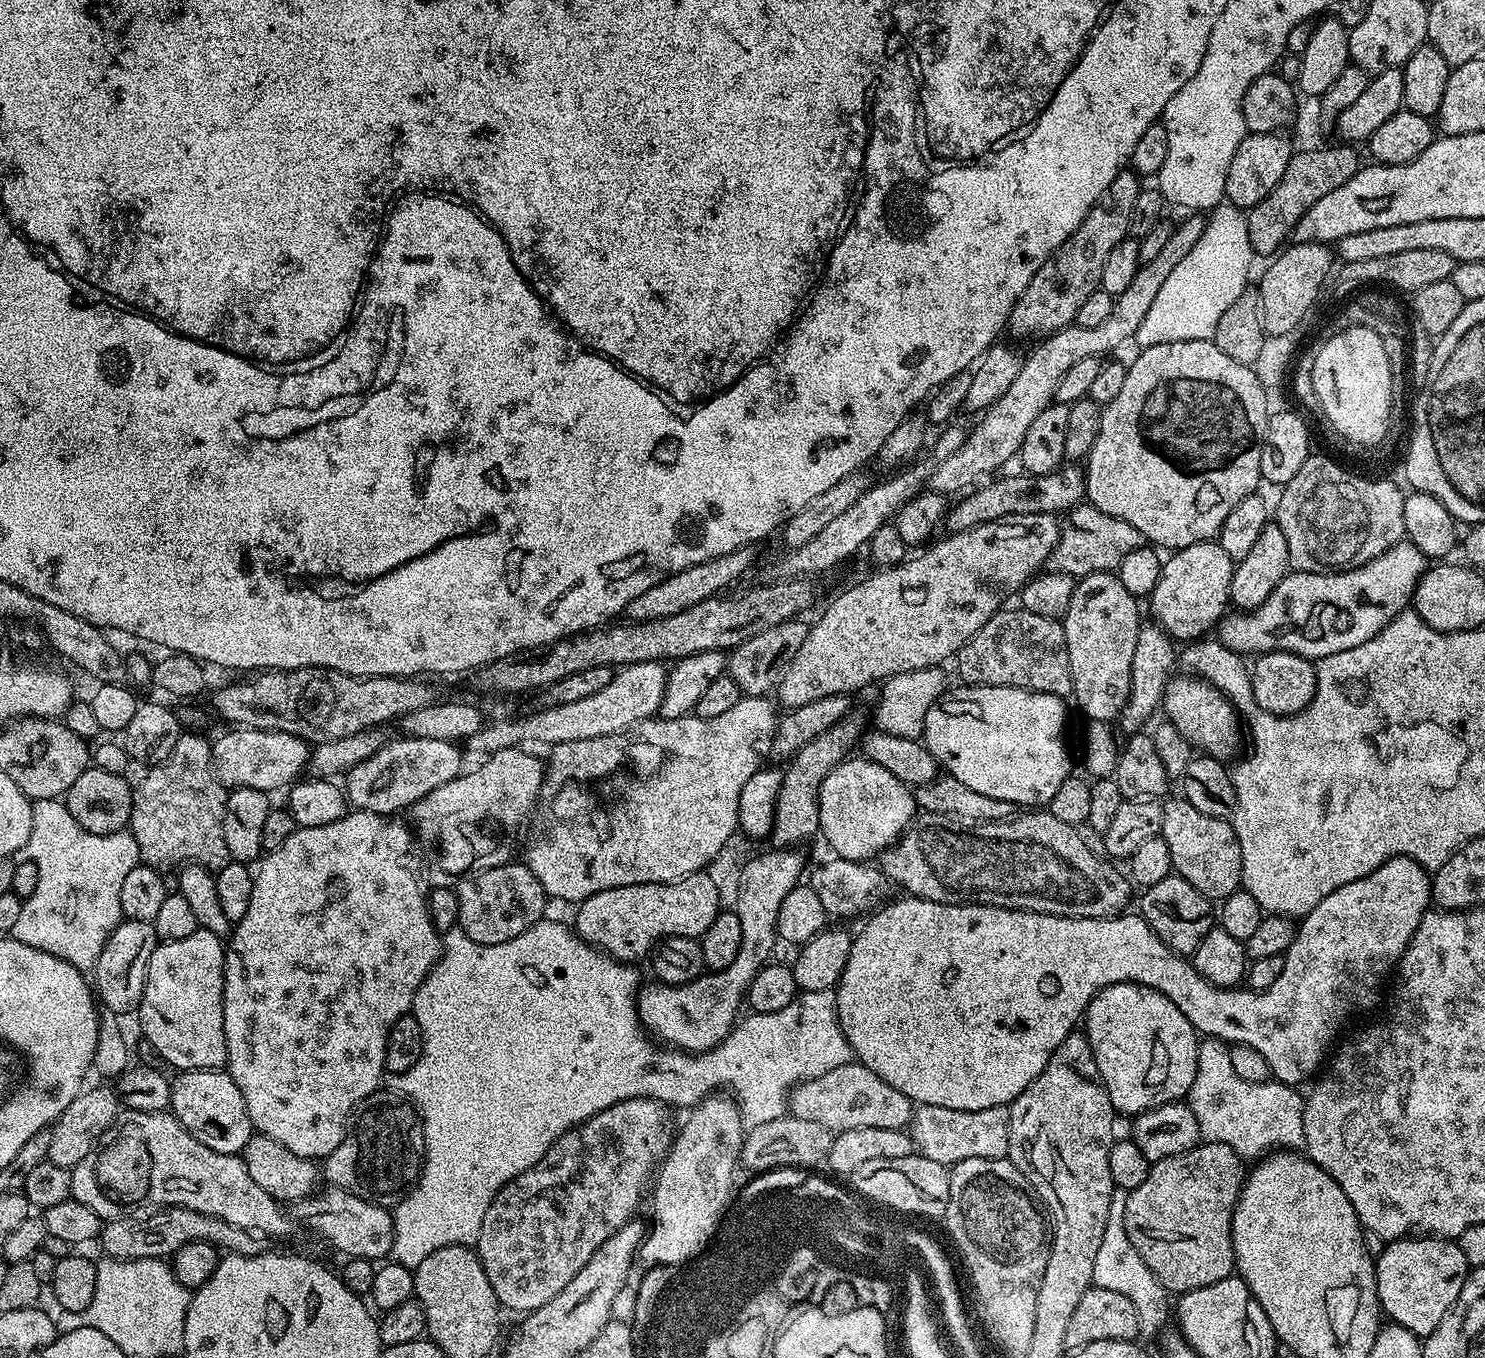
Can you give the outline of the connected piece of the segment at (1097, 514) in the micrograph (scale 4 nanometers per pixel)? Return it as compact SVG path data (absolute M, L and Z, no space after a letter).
M1087 502L1077 504L1075 508L1067 513L1066 519L1068 519L1068 524L1067 520L1061 523L1060 541L1056 543L1050 558L1045 564L1049 572L1066 574L1073 578L1089 576L1095 572L1110 572L1119 569L1122 558L1126 558L1126 554L1145 547L1144 535L1138 530L1134 530L1134 526L1130 526L1130 522L1122 522L1122 518L1102 514L1102 510L1098 510L1093 504Z

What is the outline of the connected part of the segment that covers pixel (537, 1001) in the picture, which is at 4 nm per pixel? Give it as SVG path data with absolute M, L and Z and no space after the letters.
M541 919L533 928L518 934L518 938L510 938L510 942L501 944L479 944L459 930L447 933L442 940L440 959L428 971L414 994L410 1014L422 1030L424 1045L418 1062L414 1062L410 1070L399 1073L395 1080L397 1086L401 1088L399 1091L415 1108L417 1116L420 1117L420 1124L424 1128L424 1166L420 1170L420 1178L416 1181L415 1188L395 1205L392 1212L390 1253L395 1263L408 1269L415 1270L422 1262L422 1258L434 1254L434 1250L442 1250L442 1246L475 1245L482 1230L482 1218L486 1218L486 1210L490 1210L490 1202L494 1202L502 1186L506 1186L509 1180L534 1166L534 1162L538 1162L542 1154L546 1154L546 1150L550 1150L550 1146L554 1146L554 1142L562 1138L562 1134L578 1127L583 1120L589 1120L594 1114L614 1106L620 1100L647 1098L658 1100L665 1106L677 1104L678 1107L684 1108L683 1110L691 1110L717 1090L723 1090L734 1097L743 1123L748 1128L753 1128L762 1122L774 1122L774 1118L785 1115L790 1104L790 1093L801 1080L813 1080L838 1066L853 1063L852 1047L850 1042L846 1042L846 1034L842 1034L842 1026L838 1022L835 991L800 992L796 999L790 1002L790 1006L782 1006L782 1010L774 1010L774 1014L752 1012L748 1017L745 1015L717 1048L712 1048L703 1054L689 1054L671 1046L657 1046L646 1035L645 1029L641 1028L640 1015L636 1012L636 997L642 987L642 981L639 974L632 969L635 967L631 963L612 959L599 948L593 948L580 939L569 925L567 928L556 920L548 919Z

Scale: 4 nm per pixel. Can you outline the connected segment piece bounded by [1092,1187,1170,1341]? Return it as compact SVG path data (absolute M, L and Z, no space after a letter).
M1113 1187L1110 1198L1110 1218L1106 1218L1106 1231L1102 1233L1102 1247L1094 1258L1093 1285L1102 1290L1114 1290L1125 1296L1138 1313L1138 1330L1145 1341L1155 1341L1165 1331L1164 1323L1170 1320L1170 1293L1158 1282L1154 1270L1142 1262L1142 1254L1134 1250L1134 1242L1130 1242L1130 1234L1126 1234L1124 1211L1129 1189Z

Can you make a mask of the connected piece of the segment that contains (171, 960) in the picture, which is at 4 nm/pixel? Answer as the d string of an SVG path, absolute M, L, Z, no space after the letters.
M197 930L190 938L157 943L150 954L144 993L140 999L140 1028L152 1048L176 1070L206 1072L227 1065L224 1029L224 953L221 937Z

